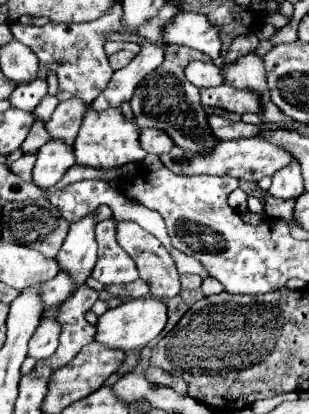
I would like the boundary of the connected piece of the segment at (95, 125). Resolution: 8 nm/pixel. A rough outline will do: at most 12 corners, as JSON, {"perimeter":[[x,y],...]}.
{"perimeter":[[87,107],[77,163],[115,169],[145,159],[121,109]]}

